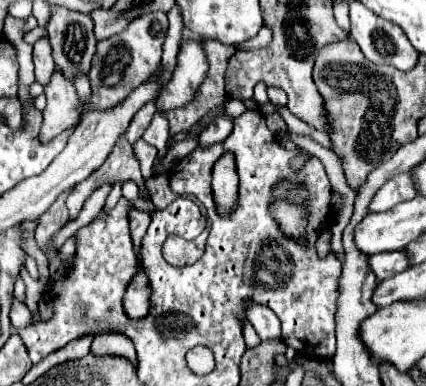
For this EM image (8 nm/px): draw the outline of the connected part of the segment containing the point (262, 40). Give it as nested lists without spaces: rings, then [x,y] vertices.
[[[264,26],[264,28],[258,32],[256,40],[248,40],[248,44],[240,44],[240,48],[242,48],[242,50],[264,48],[264,46],[268,46],[268,44],[270,44],[270,40],[272,40],[272,30],[270,30],[268,26]]]

